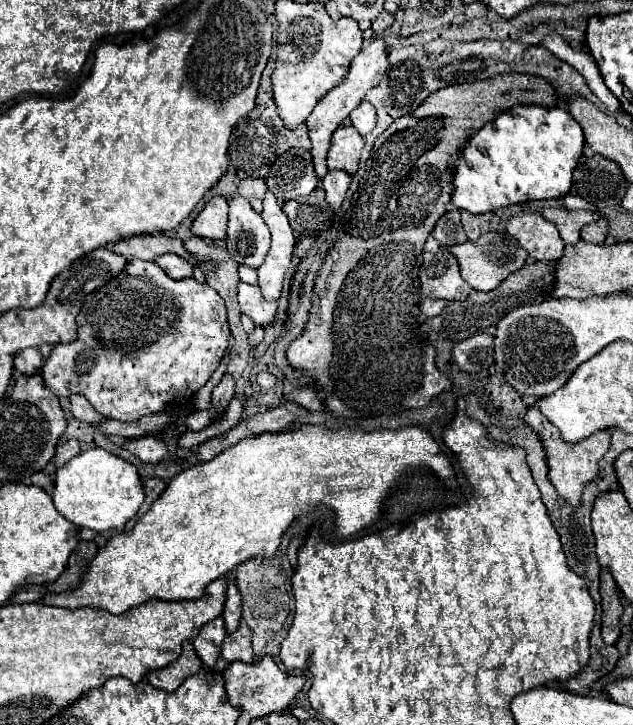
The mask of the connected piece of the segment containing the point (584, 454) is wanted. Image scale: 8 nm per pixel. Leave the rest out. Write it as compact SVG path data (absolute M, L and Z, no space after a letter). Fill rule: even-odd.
M529 406L527 414L525 414L525 422L527 426L537 434L537 438L543 444L543 450L547 452L547 466L549 466L549 480L555 486L555 490L559 492L559 496L567 502L567 506L571 508L579 508L581 506L581 496L583 490L589 482L593 482L599 474L599 460L603 458L603 454L609 450L609 440L611 440L611 432L601 430L599 434L593 434L591 438L585 438L583 442L575 442L575 446L567 446L559 434L559 430L555 430L555 426L551 426L551 422L547 422L547 418L543 414L539 414L539 410L535 410L535 406Z

